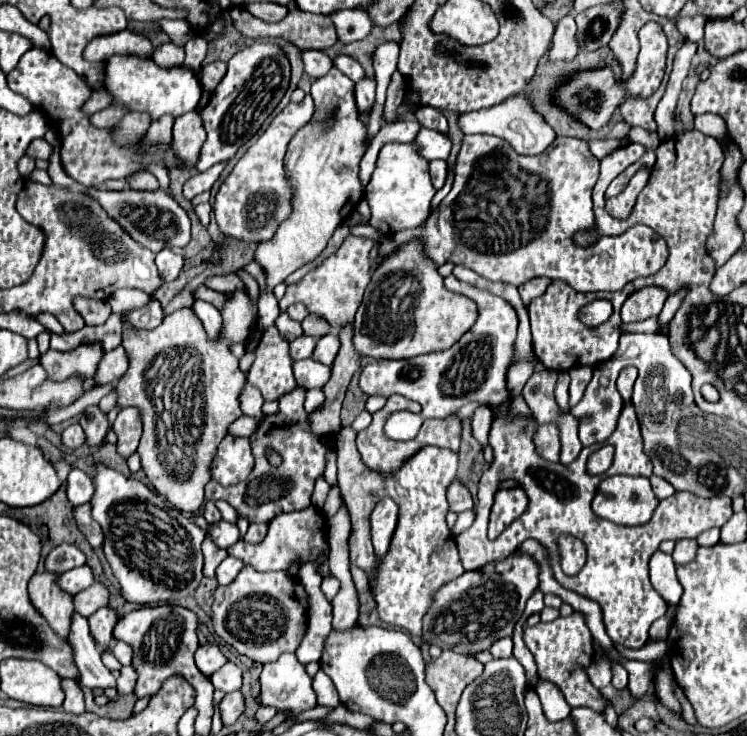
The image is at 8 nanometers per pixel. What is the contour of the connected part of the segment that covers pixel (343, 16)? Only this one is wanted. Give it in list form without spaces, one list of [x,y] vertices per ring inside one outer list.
[[[360,8],[338,10],[338,12],[332,14],[332,22],[334,22],[336,30],[338,30],[338,40],[342,44],[364,40],[374,28],[374,22]]]

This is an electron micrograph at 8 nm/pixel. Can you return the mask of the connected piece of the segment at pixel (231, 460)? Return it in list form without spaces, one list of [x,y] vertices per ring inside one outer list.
[[[226,436],[212,462],[212,478],[222,486],[232,486],[248,478],[252,472],[252,450],[248,438]]]

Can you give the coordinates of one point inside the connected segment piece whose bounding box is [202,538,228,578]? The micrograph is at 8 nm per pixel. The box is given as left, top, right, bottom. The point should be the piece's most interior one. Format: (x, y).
(213, 555)

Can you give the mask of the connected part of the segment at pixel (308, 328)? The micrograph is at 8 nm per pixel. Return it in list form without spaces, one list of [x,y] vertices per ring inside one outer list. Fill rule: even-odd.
[[[308,314],[304,320],[302,320],[302,328],[304,328],[304,334],[306,336],[314,336],[314,338],[322,338],[326,336],[332,328],[328,326],[326,318],[320,318],[318,314]]]

